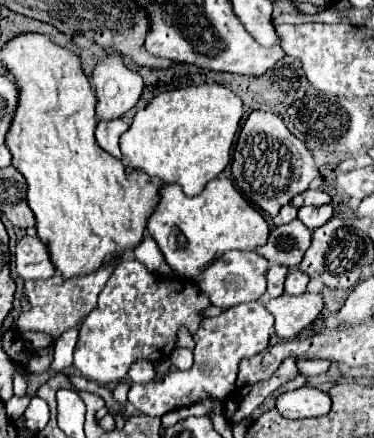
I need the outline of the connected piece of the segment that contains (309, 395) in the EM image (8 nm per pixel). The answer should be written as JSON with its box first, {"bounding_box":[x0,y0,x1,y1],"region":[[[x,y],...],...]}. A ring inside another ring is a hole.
{"bounding_box":[277,386,331,420],"region":[[[303,386],[293,392],[281,394],[277,398],[277,410],[283,418],[289,418],[289,420],[325,416],[331,410],[331,398],[329,398],[329,394],[325,394],[317,388]]]}

